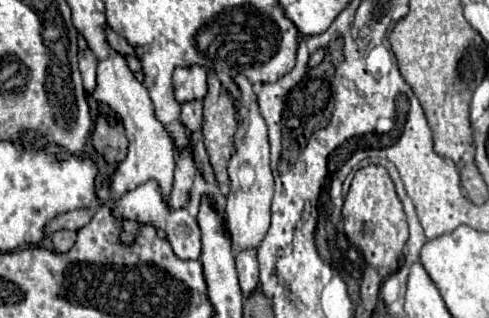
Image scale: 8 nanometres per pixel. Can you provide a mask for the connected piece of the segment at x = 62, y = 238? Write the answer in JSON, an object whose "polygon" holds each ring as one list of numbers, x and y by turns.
{"polygon":[[68,230,54,232,52,234,52,242,54,242,54,250,56,252,68,252,76,242,76,232,68,232]]}

